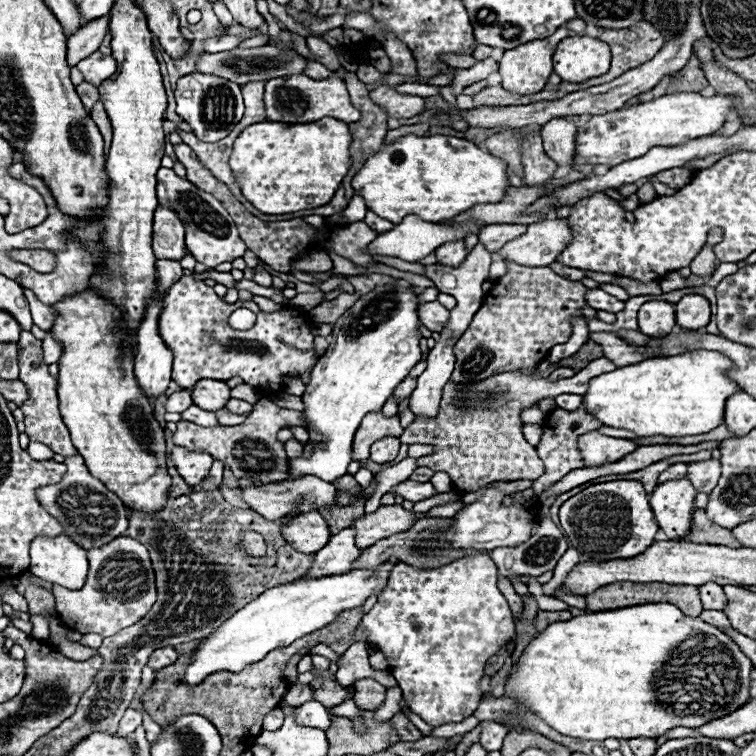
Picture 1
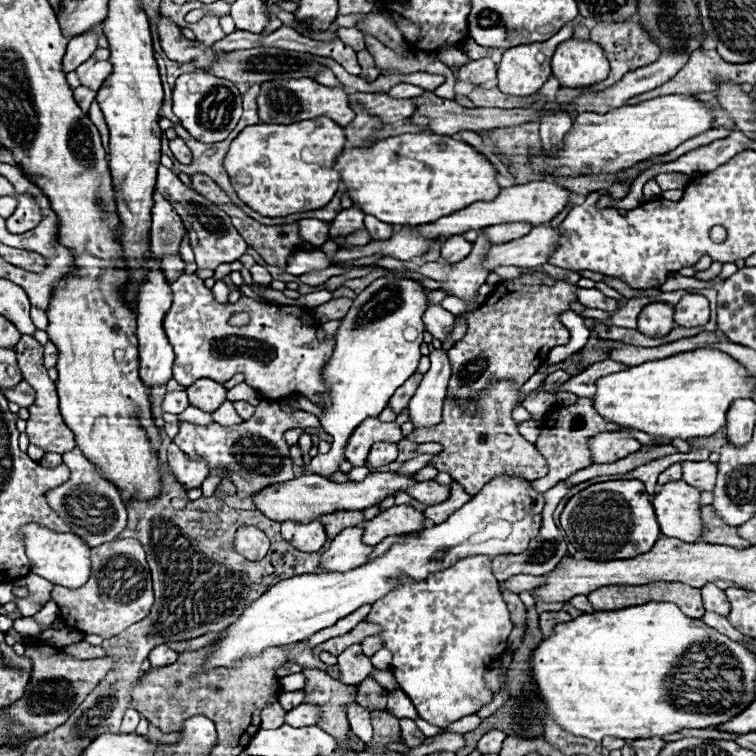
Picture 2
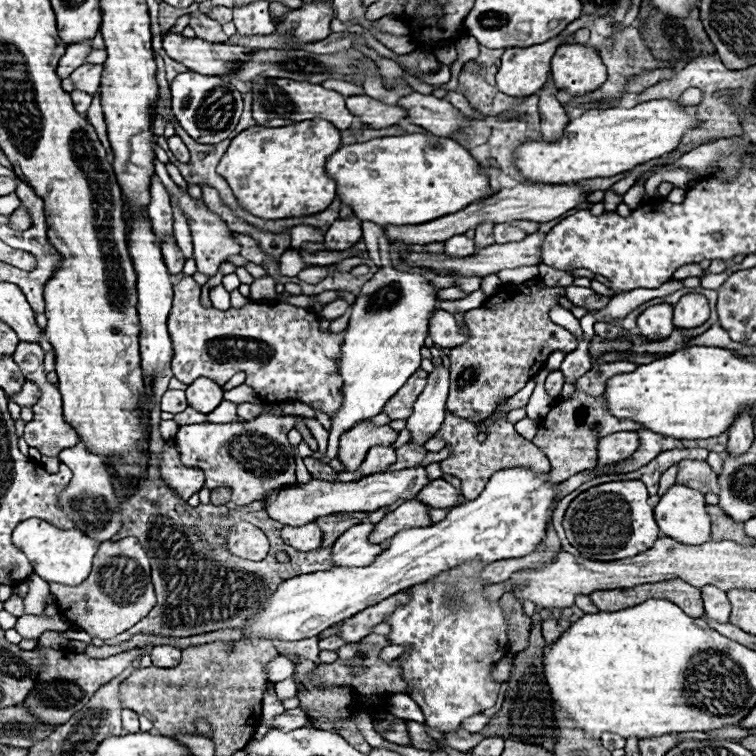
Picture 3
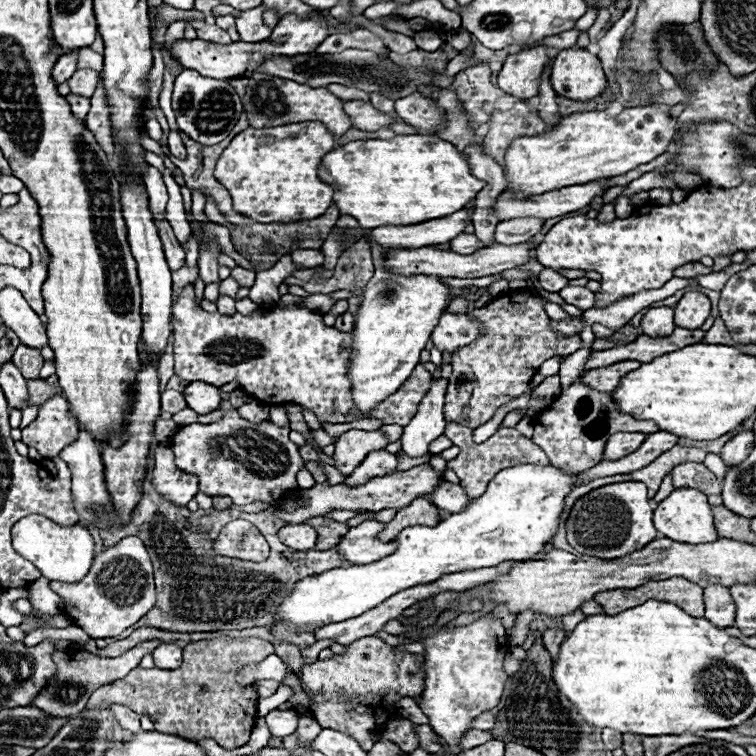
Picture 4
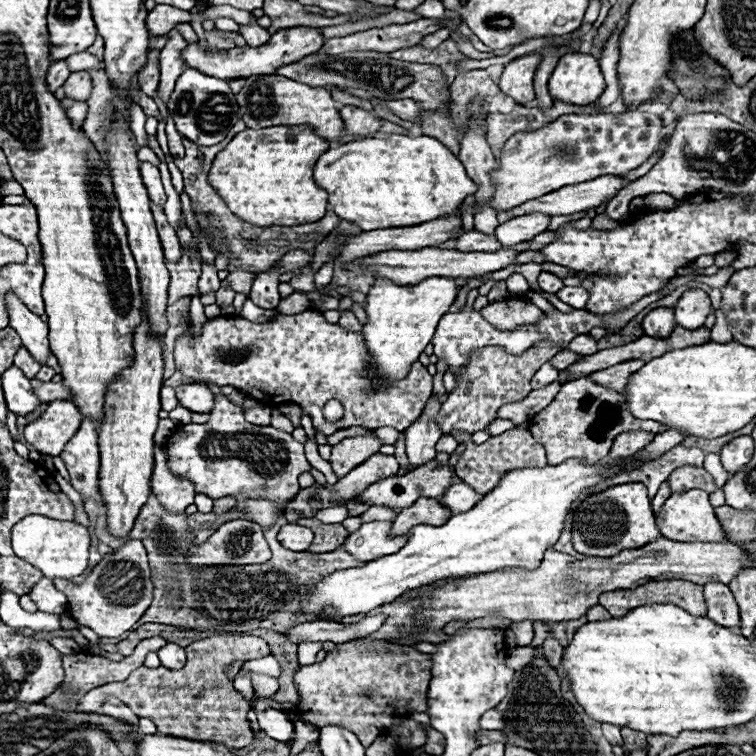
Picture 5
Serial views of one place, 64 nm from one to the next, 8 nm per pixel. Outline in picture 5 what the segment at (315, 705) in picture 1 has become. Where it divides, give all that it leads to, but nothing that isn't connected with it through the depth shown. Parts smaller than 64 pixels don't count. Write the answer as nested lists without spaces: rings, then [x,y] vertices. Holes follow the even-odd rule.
[[[272,708],[258,712],[258,726],[264,736],[274,738],[278,742],[288,742],[290,734],[294,732],[294,724],[290,722],[290,718],[280,710],[272,710]]]

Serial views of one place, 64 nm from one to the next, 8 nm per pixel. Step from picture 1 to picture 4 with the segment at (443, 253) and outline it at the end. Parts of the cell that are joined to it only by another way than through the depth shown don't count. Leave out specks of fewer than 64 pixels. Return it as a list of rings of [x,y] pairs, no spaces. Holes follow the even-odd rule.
[[[460,234],[460,238],[454,238],[450,242],[450,250],[456,250],[458,254],[472,254],[472,250],[480,250],[484,246],[490,246],[490,244],[480,242],[476,234]]]

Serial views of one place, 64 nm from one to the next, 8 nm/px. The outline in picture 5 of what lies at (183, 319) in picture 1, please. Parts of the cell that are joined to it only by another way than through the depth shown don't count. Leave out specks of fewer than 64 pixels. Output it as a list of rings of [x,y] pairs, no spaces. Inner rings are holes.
[[[304,310],[298,314],[278,314],[272,322],[258,324],[244,320],[242,316],[216,316],[210,318],[202,326],[202,334],[190,342],[190,334],[182,334],[176,342],[176,368],[192,376],[200,382],[214,382],[218,386],[234,386],[258,400],[272,400],[278,404],[294,402],[308,410],[312,416],[314,428],[320,434],[334,434],[336,430],[350,428],[350,426],[368,426],[368,428],[382,428],[392,426],[396,430],[406,430],[424,410],[430,394],[432,394],[432,376],[428,374],[426,366],[420,362],[414,362],[408,376],[402,380],[388,382],[384,378],[364,378],[362,372],[370,366],[370,354],[368,348],[364,348],[364,336],[360,332],[352,332],[348,328],[342,328],[338,324],[326,322],[322,312],[318,310]],[[368,386],[374,388],[374,392],[368,392]],[[328,400],[338,400],[344,406],[344,418],[338,422],[326,422],[322,416],[322,406]],[[308,406],[308,408],[306,408]]]

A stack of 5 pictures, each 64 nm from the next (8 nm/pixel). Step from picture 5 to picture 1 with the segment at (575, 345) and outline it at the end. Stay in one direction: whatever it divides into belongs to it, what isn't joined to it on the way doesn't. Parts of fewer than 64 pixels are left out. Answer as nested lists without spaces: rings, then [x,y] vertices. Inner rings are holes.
[[[508,262],[508,268],[508,274],[494,282],[468,330],[454,346],[456,368],[450,378],[454,384],[482,382],[502,372],[536,370],[552,346],[570,338],[570,318],[582,316],[580,308],[586,304],[584,290],[588,288],[580,282],[568,282],[548,268],[528,268],[514,262]]]

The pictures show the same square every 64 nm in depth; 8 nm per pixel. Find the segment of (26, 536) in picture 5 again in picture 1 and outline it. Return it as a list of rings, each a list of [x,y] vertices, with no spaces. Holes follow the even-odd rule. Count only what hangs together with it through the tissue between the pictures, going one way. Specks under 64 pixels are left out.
[[[36,536],[30,546],[30,572],[46,582],[78,590],[88,576],[86,550],[72,538],[60,536]]]

